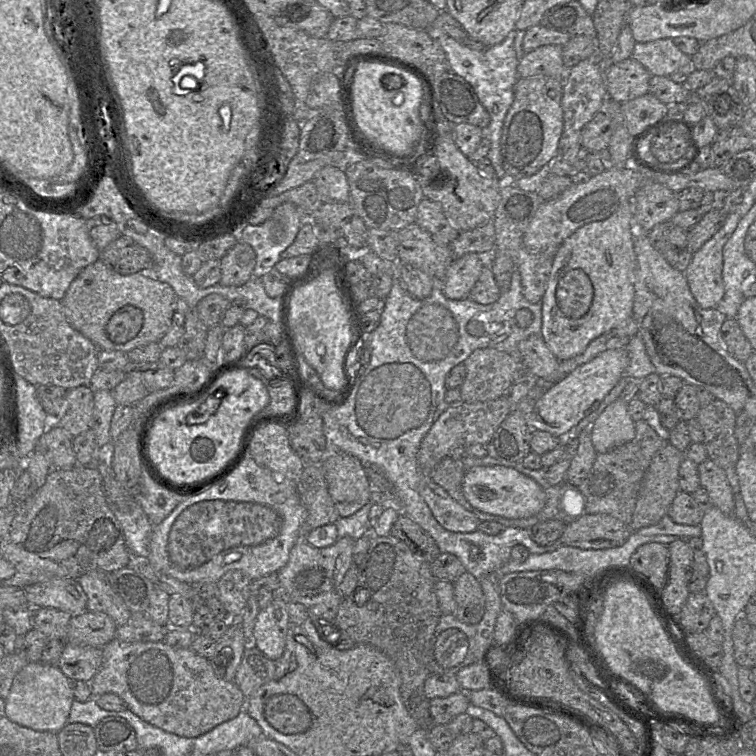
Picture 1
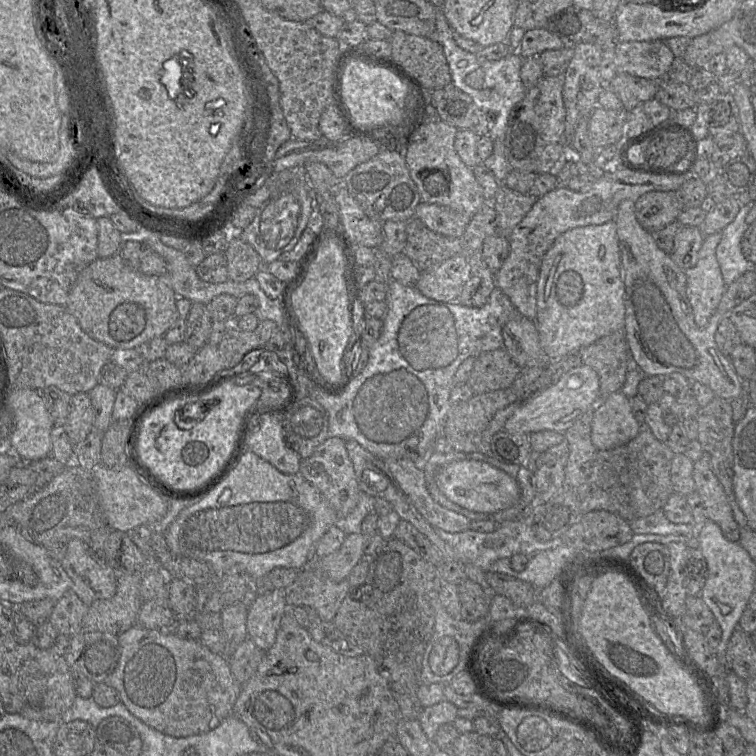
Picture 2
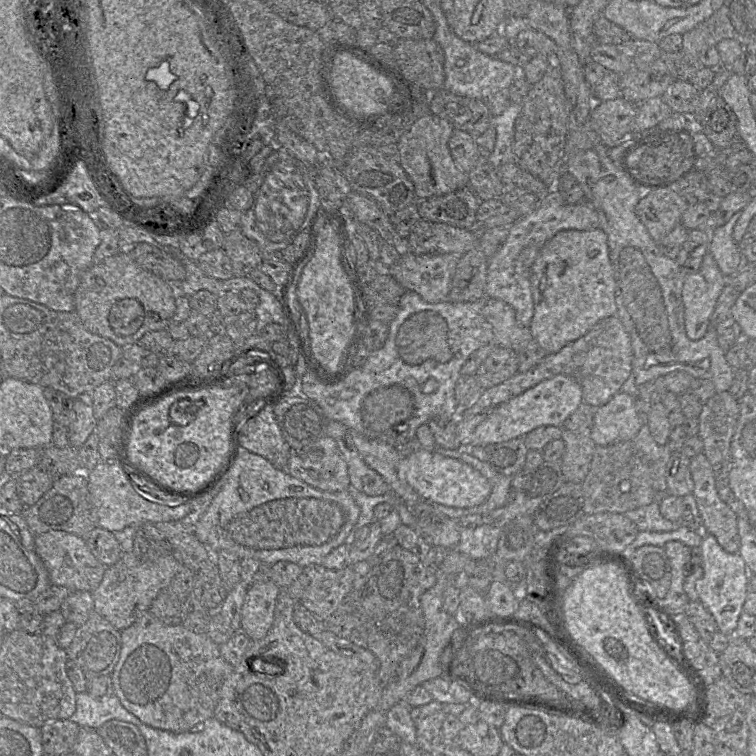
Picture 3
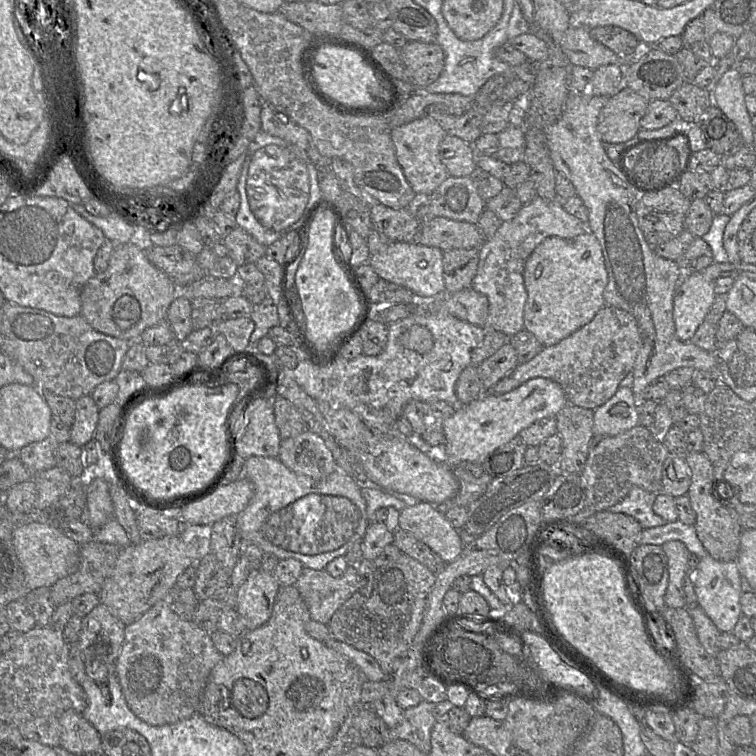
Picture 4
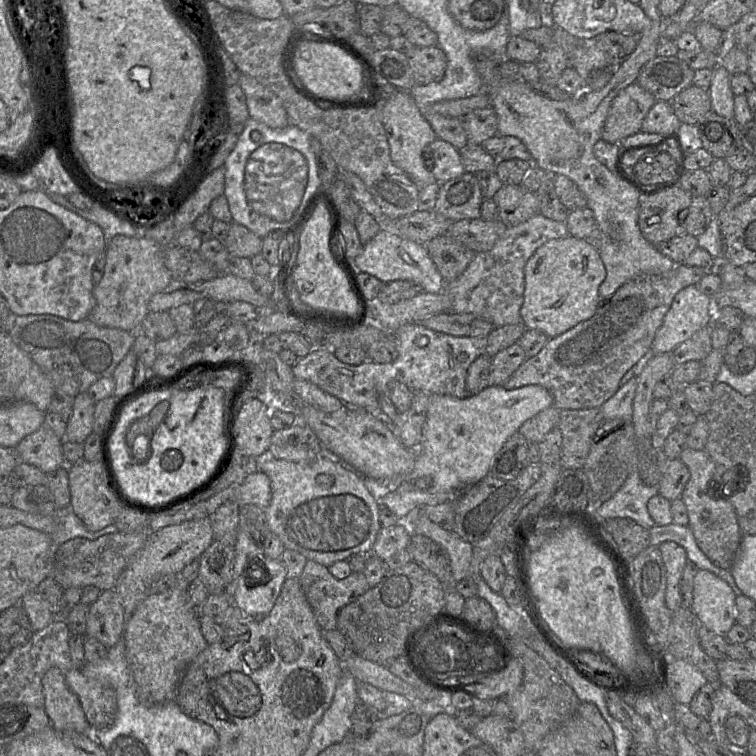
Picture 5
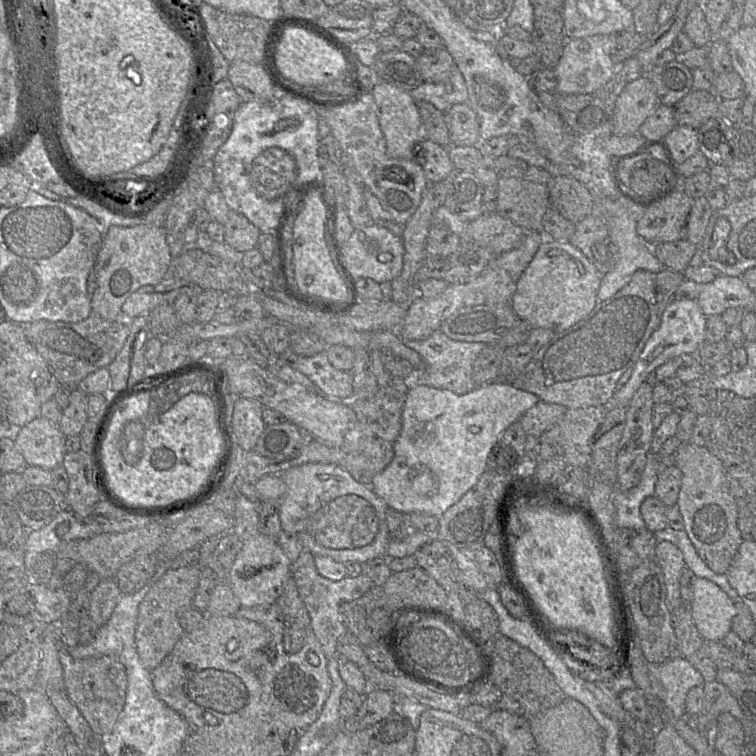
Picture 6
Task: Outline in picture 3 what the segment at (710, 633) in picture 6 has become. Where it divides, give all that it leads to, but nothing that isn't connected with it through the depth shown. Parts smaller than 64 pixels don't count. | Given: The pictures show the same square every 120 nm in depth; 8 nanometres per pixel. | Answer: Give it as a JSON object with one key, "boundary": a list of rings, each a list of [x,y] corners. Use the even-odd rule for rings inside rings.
{"boundary":[[[703,533],[700,548],[702,565],[700,567],[700,576],[696,581],[698,599],[714,617],[718,630],[728,637],[733,637],[738,619],[743,612],[746,596],[750,590],[750,573],[740,554],[726,552],[713,535]]]}

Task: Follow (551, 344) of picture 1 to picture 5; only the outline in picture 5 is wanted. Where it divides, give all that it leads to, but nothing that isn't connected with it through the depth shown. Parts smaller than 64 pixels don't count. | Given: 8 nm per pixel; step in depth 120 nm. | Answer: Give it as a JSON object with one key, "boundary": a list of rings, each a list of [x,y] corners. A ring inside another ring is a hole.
{"boundary":[[[569,235],[549,240],[534,252],[524,267],[521,322],[527,329],[539,330],[549,338],[567,332],[595,314],[602,300],[599,287],[605,277],[599,251],[585,240]]]}

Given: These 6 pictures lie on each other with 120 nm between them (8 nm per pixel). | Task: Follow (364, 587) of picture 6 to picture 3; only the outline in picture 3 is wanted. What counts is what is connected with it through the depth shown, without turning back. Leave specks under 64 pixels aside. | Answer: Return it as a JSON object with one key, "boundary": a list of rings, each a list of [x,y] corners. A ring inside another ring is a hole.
{"boundary":[[[322,564],[302,568],[298,578],[286,588],[290,596],[320,620],[325,621],[338,608],[343,599],[353,590],[354,570],[345,566],[339,570],[325,568]]]}

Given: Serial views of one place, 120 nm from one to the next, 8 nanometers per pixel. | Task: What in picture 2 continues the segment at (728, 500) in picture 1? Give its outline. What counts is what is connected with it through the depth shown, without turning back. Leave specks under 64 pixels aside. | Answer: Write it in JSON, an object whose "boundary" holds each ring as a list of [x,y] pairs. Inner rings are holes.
{"boundary":[[[707,454],[694,462],[693,478],[695,491],[703,501],[706,519],[716,523],[727,540],[739,542],[740,527],[734,519],[732,507],[712,470],[712,463]]]}

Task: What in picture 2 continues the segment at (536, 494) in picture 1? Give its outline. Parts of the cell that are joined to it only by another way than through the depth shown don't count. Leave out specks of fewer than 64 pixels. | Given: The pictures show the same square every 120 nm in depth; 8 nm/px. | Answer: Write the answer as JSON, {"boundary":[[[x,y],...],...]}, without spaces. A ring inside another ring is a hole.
{"boundary":[[[475,460],[454,461],[436,476],[440,491],[456,505],[473,512],[497,512],[512,507],[520,498],[518,482],[490,464]]]}

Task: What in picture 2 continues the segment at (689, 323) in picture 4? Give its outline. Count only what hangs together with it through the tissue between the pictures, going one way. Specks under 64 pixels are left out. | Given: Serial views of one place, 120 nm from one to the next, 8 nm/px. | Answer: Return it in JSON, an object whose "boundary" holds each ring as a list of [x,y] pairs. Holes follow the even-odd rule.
{"boundary":[[[722,231],[705,236],[696,265],[685,270],[686,292],[699,327],[708,324],[726,290],[716,258],[716,248],[721,238]]]}

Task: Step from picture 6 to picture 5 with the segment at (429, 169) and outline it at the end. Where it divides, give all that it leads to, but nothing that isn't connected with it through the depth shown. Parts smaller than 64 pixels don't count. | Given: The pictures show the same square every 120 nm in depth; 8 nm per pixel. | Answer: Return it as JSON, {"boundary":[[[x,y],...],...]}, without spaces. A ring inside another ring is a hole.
{"boundary":[[[436,138],[429,146],[423,150],[423,161],[427,157],[431,173],[438,183],[455,179],[465,173],[464,166],[461,162],[460,151],[450,143]]]}

